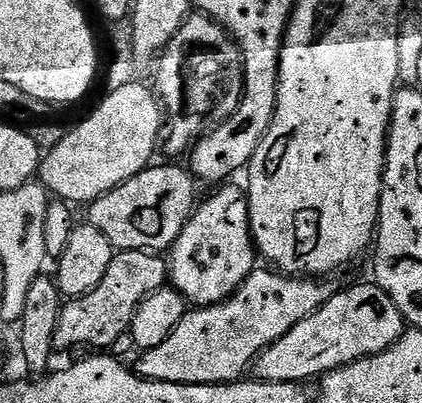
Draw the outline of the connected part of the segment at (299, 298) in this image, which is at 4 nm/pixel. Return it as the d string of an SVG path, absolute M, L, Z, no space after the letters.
M254 269L230 299L210 307L186 310L167 341L140 352L141 360L135 364L137 374L151 381L183 385L238 382L265 349L275 345L279 337L287 337L289 330L311 317L335 293L329 281L317 277L261 270Z

